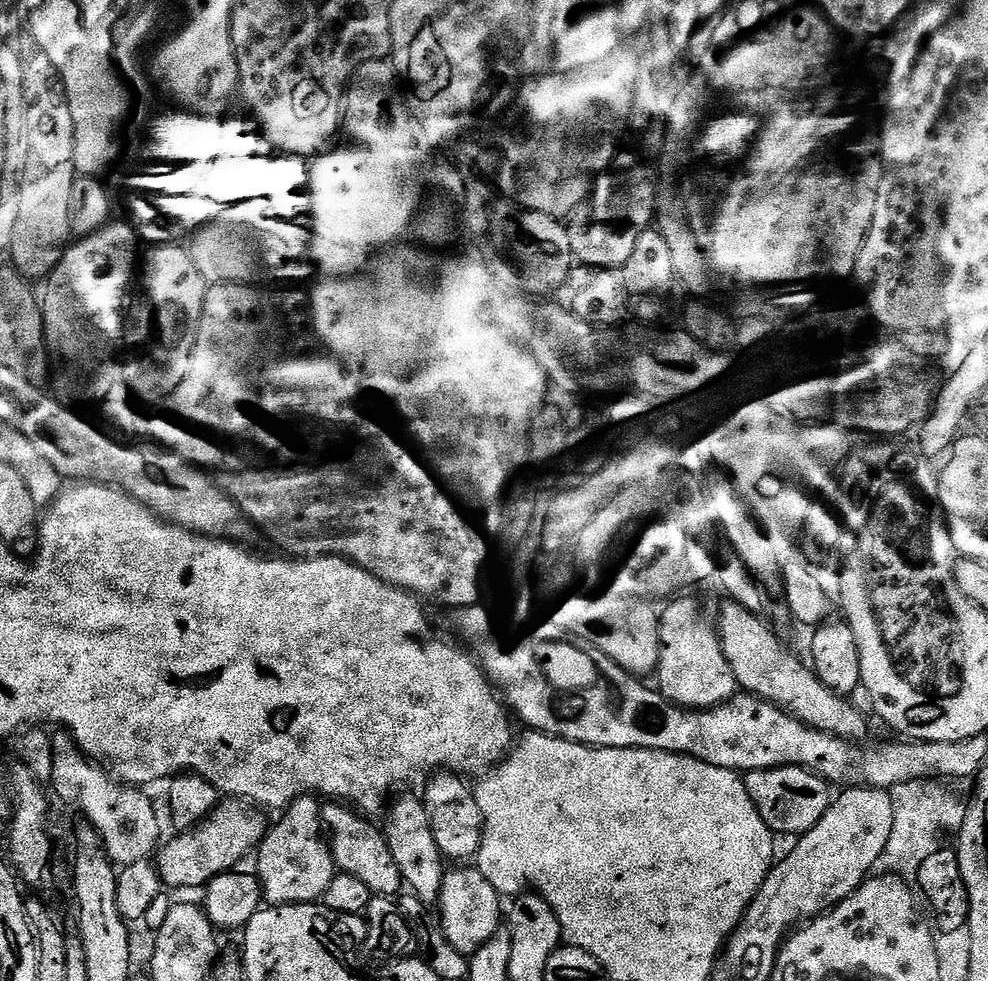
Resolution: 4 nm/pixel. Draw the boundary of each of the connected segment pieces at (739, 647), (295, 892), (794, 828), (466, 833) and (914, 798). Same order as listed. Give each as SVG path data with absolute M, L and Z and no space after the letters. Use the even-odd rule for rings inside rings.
M724 602L720 608L718 631L722 650L726 654L726 662L730 662L730 670L734 670L737 685L745 693L775 704L783 712L789 712L795 720L800 720L810 728L819 732L827 732L830 736L839 736L842 740L860 742L868 732L868 724L864 716L845 697L834 694L817 678L807 663L804 664L796 656L791 656L784 649L784 644L764 625L761 617L750 614L742 606Z
M299 796L283 809L280 821L265 831L255 853L255 875L263 889L263 899L269 905L315 904L323 901L326 886L338 874L332 861L332 849L322 827L322 804L317 797Z
M771 768L749 772L744 776L744 785L758 814L762 814L765 829L785 832L791 838L799 837L813 828L824 817L834 799L828 781L804 768Z
M436 774L427 781L422 792L424 809L434 830L434 842L448 862L468 862L475 857L482 842L482 810L478 810L475 791L456 774Z
M908 788L893 797L894 829L881 857L872 867L871 873L875 877L893 875L901 879L915 879L923 862L941 847L939 836L948 830L957 831L964 821L966 806L956 795L938 788L914 791Z

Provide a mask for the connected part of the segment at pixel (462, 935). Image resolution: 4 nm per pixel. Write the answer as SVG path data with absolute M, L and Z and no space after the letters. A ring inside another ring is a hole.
M452 866L444 873L442 890L438 901L438 919L450 946L462 955L471 957L487 940L501 931L502 897L499 892L482 878L480 869L475 866Z

